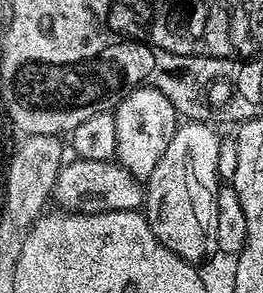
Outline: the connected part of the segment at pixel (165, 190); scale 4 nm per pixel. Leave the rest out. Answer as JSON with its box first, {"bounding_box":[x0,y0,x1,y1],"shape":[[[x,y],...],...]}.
{"bounding_box":[143,122,221,265],"shape":[[[185,122],[177,126],[166,153],[158,161],[154,173],[146,180],[143,214],[154,237],[170,253],[186,262],[200,265],[217,250],[218,205],[216,189],[218,149],[221,136],[207,123]]]}

